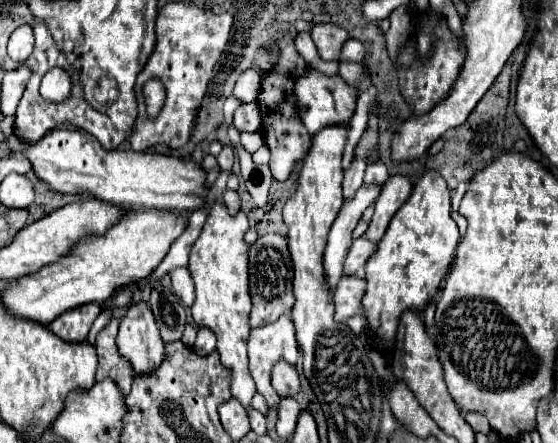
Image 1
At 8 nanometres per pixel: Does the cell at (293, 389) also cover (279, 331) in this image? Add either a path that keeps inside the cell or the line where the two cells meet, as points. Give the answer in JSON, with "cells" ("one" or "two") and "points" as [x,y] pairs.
{"cells":"two","points":[[280,397],[271,383],[273,367],[275,363],[278,363],[278,360],[284,360],[284,362],[295,366]]}

